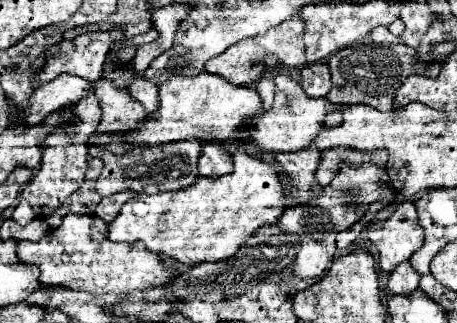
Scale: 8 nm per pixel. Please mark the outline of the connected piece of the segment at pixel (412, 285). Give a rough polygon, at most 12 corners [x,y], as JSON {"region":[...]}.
{"region":[[406,261],[388,279],[396,295],[412,293],[420,283],[420,273]]}

